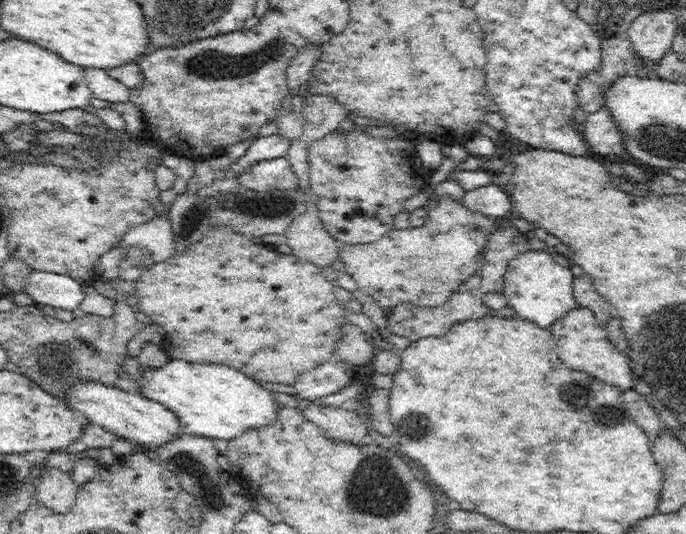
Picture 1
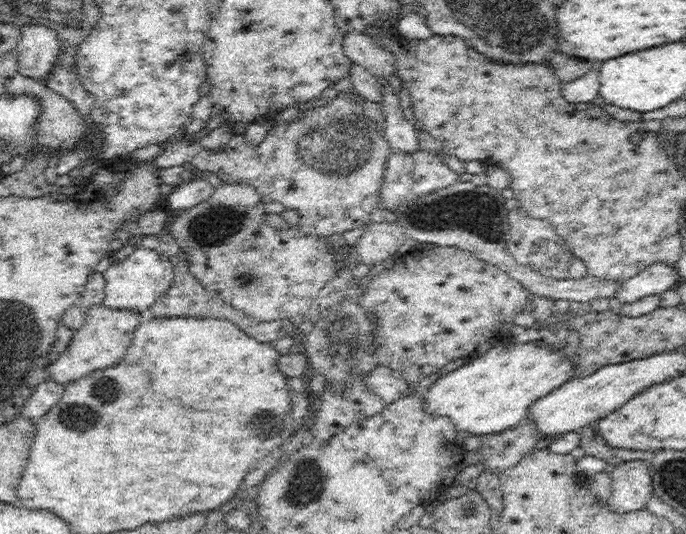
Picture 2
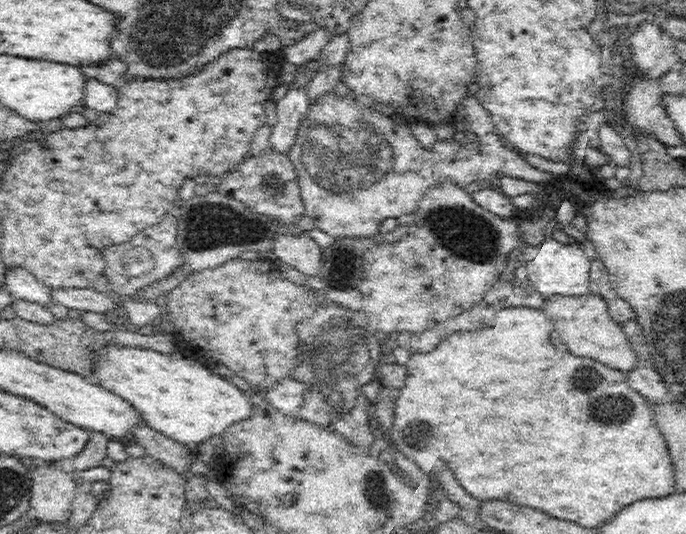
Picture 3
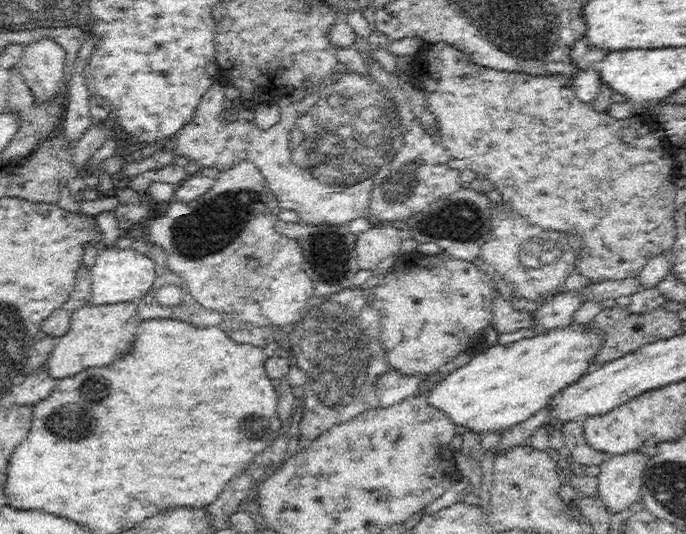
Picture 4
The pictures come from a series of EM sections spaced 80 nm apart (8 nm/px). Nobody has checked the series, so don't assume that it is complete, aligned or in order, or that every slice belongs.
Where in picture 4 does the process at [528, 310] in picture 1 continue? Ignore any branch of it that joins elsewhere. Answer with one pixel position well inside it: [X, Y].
[117, 276]

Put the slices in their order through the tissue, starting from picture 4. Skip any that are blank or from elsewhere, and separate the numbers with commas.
4, 3, 2, 1

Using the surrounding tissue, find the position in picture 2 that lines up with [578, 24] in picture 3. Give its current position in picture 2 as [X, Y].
[103, 14]

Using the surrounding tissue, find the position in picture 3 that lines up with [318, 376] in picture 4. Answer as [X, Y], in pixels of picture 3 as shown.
[356, 384]

